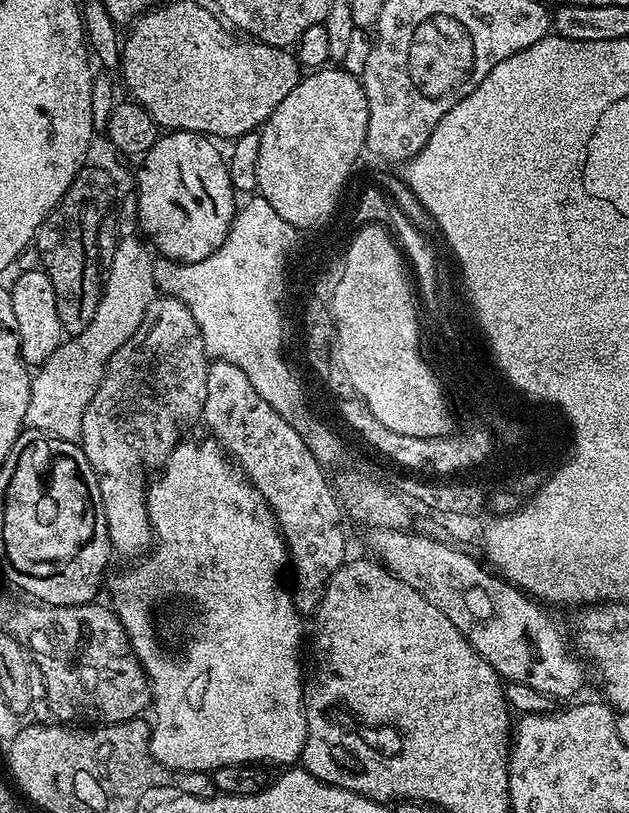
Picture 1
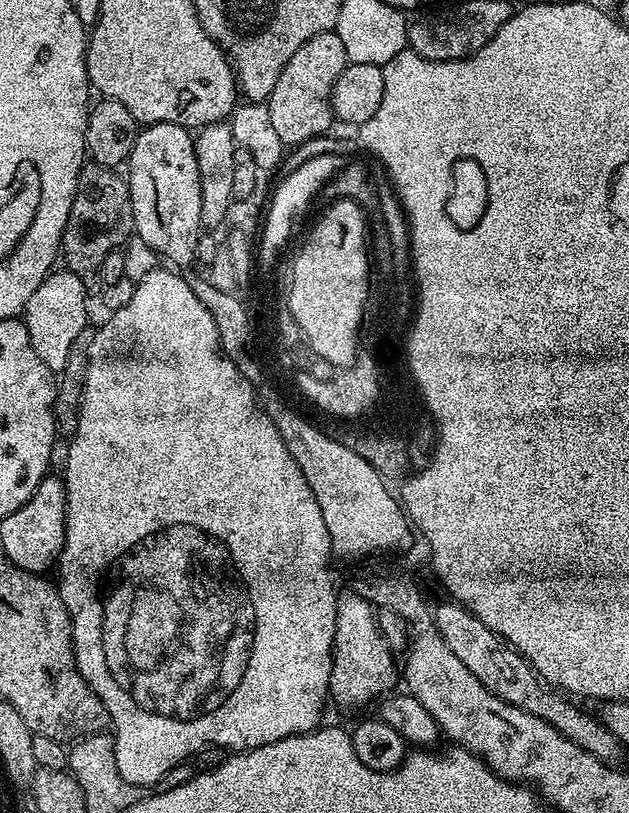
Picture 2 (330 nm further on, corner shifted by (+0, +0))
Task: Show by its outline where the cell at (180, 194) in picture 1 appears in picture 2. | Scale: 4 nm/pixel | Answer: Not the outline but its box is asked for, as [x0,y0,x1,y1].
[127,124,202,266]

